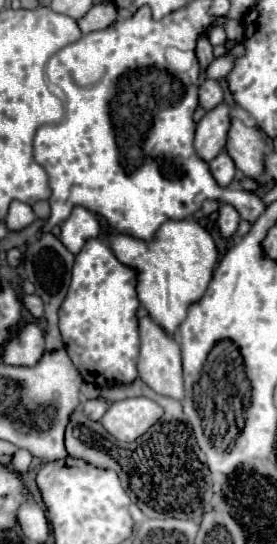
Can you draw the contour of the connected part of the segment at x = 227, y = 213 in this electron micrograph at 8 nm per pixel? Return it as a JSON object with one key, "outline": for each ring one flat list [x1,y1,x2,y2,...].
{"outline":[[222,204,218,210,218,228,220,228,222,236,224,238,232,236,238,230,238,224,240,224,240,216,238,216,236,208,230,204]]}

